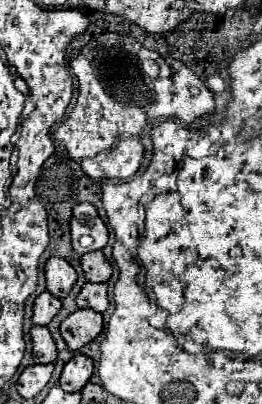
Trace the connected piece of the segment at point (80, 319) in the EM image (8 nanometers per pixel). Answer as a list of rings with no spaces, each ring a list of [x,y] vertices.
[[[91,308],[75,310],[61,322],[61,336],[67,342],[69,350],[79,350],[87,342],[91,342],[103,328],[103,318],[99,312]]]

